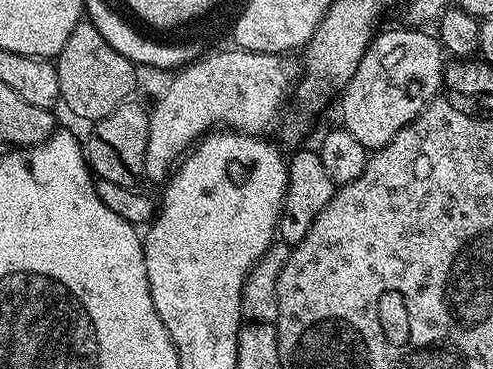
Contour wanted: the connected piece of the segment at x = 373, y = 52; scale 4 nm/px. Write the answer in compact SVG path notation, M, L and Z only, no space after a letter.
M410 28L414 30L386 30L375 33L374 39L368 44L360 64L356 64L356 72L352 72L352 80L340 91L342 98L341 125L360 144L364 144L367 151L373 152L381 148L400 128L404 128L427 106L429 102L439 97L438 89L444 86L444 51L442 43L433 33L425 34L425 29Z

